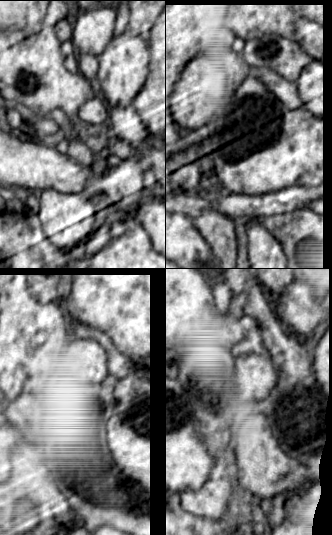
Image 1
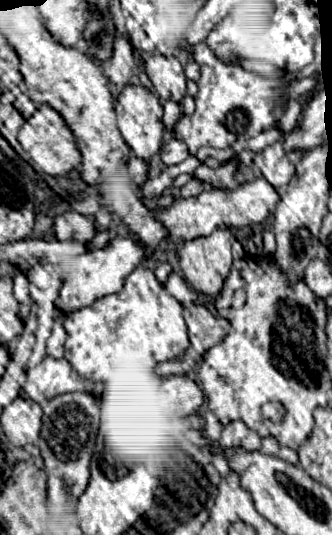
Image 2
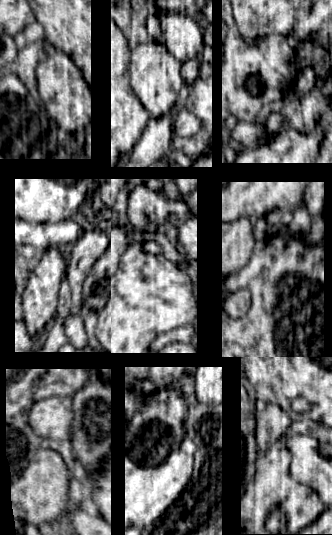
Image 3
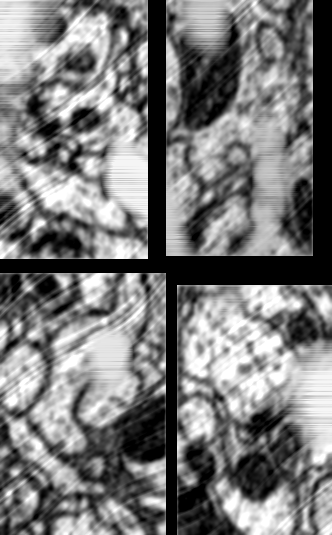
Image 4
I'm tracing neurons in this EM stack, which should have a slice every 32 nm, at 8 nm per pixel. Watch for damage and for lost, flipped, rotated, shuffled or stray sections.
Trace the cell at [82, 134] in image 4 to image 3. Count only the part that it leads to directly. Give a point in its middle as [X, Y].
[249, 75]

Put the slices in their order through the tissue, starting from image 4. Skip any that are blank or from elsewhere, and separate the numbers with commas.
4, 3, 1, 2

